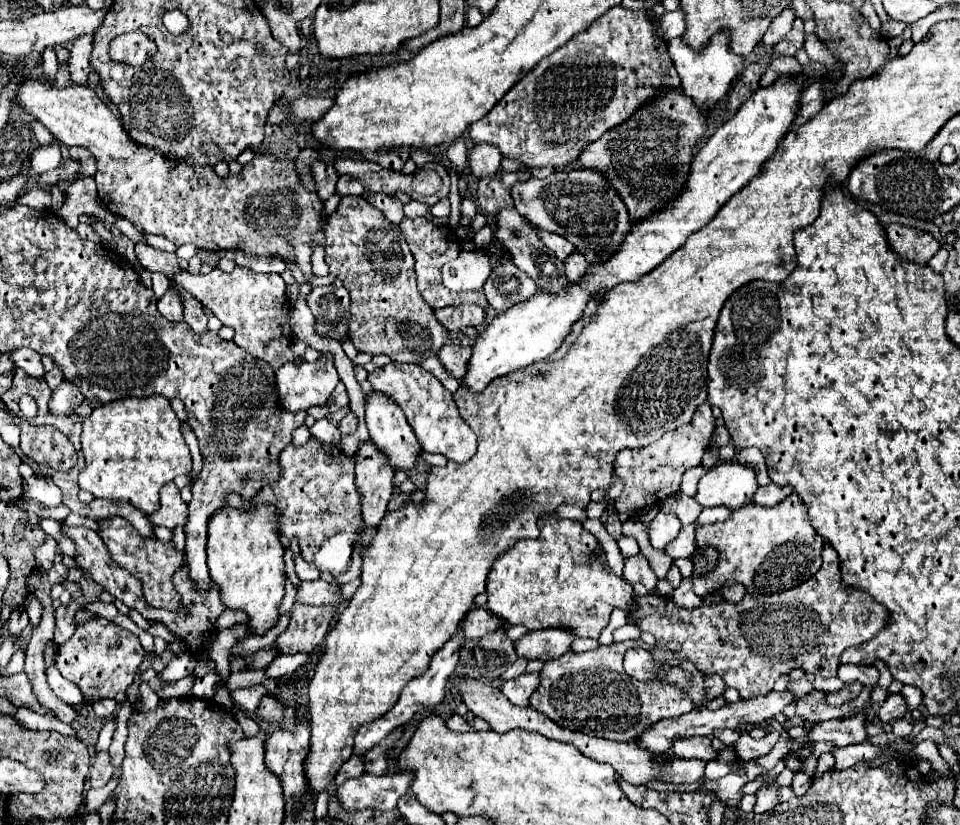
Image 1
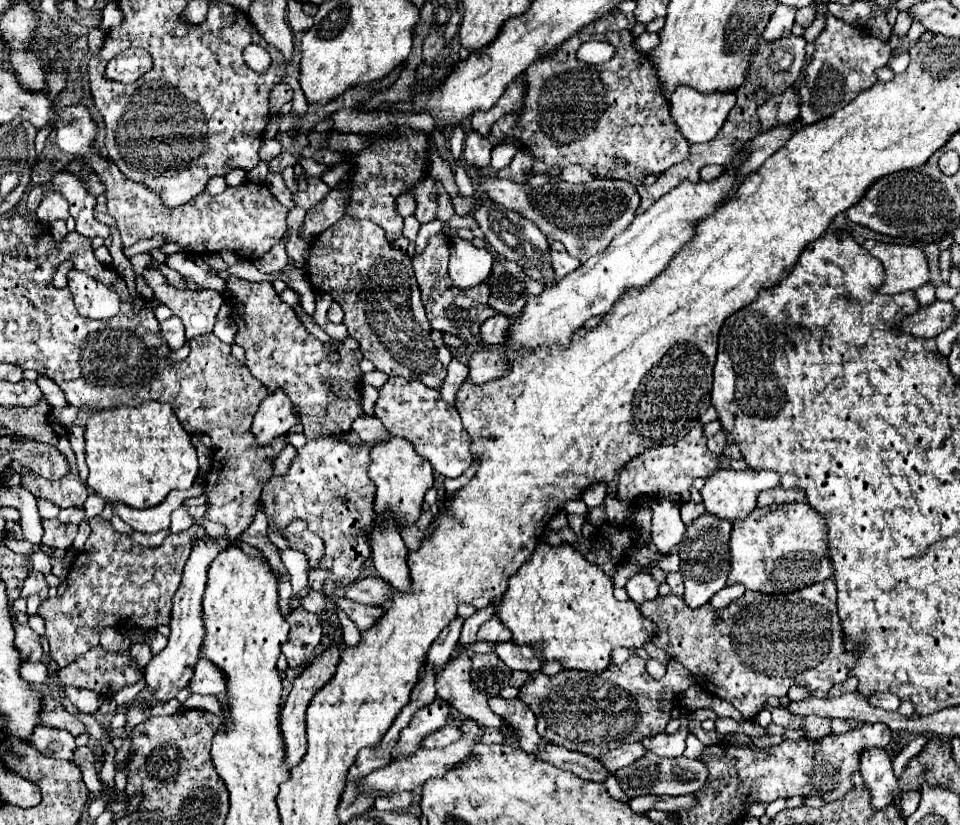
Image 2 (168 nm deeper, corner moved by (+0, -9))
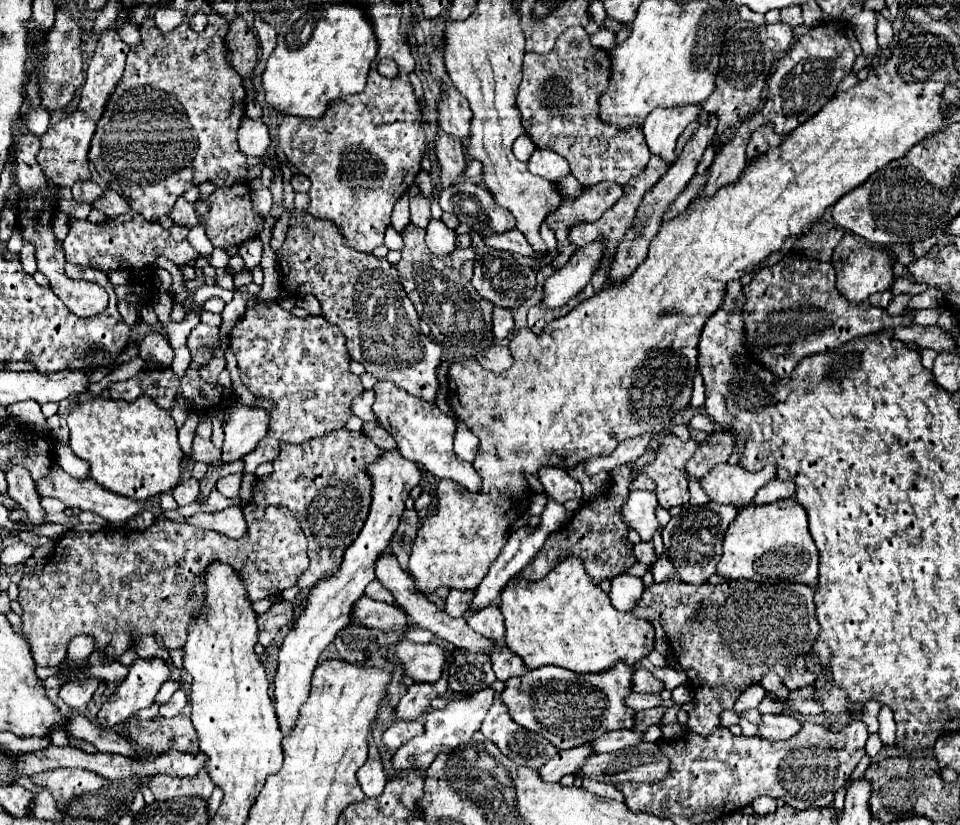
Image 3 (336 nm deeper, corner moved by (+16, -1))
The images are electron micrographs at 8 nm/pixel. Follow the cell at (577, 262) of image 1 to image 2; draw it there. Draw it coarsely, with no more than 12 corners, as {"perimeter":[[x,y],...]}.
{"perimeter":[[550,250],[554,276],[566,276],[580,266],[580,260],[566,252]]}

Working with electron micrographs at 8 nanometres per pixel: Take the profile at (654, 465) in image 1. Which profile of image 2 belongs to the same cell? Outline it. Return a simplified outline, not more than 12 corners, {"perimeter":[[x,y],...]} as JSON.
{"perimeter":[[702,424],[674,446],[652,448],[620,472],[618,498],[688,502],[720,458]]}

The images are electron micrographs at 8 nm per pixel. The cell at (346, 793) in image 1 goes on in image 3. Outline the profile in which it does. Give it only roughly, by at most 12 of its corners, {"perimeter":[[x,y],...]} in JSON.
{"perimeter":[[494,698],[426,714],[426,732],[392,754],[394,772],[426,770],[438,752],[472,742]]}

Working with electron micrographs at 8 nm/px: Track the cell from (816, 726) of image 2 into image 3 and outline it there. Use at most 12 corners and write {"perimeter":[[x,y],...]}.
{"perimeter":[[764,714],[758,736],[787,740],[802,725],[786,714]]}

